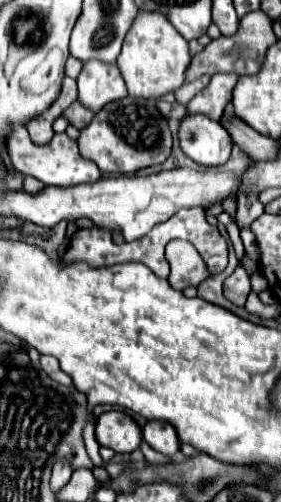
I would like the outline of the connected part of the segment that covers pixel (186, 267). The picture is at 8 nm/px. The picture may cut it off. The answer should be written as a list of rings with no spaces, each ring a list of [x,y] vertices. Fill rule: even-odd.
[[[171,240],[167,244],[167,260],[171,264],[169,284],[175,286],[175,290],[185,290],[187,286],[199,286],[203,280],[211,276],[207,272],[203,258],[189,242]]]

